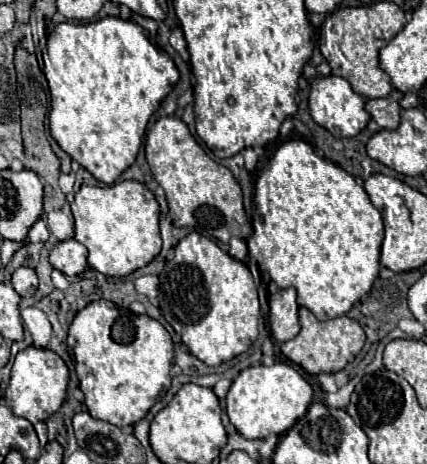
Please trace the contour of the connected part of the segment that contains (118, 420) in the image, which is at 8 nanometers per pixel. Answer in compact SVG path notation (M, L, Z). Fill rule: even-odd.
M107 300L93 301L87 304L83 310L79 310L69 326L67 346L73 350L75 358L75 370L79 378L79 386L85 394L85 406L87 412L97 418L105 420L117 428L133 426L137 420L141 420L147 410L155 404L161 390L167 390L171 386L171 364L173 364L173 340L171 334L153 318L149 316L135 316L135 334L131 342L115 342L111 336L111 328L119 318L119 308Z

